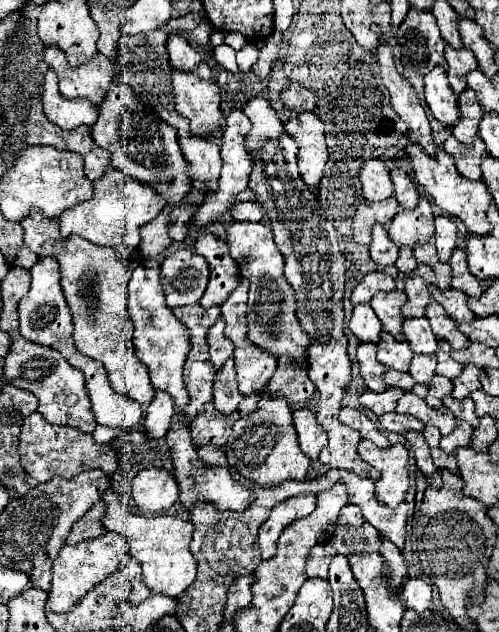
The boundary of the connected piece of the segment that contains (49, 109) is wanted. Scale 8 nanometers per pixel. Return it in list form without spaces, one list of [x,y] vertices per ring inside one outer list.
[[[48,70],[44,76],[44,92],[42,92],[42,102],[44,102],[44,114],[48,120],[62,130],[74,130],[82,124],[92,126],[98,118],[98,108],[88,102],[86,98],[74,98],[68,100],[60,96],[58,92],[58,76],[54,70]]]

